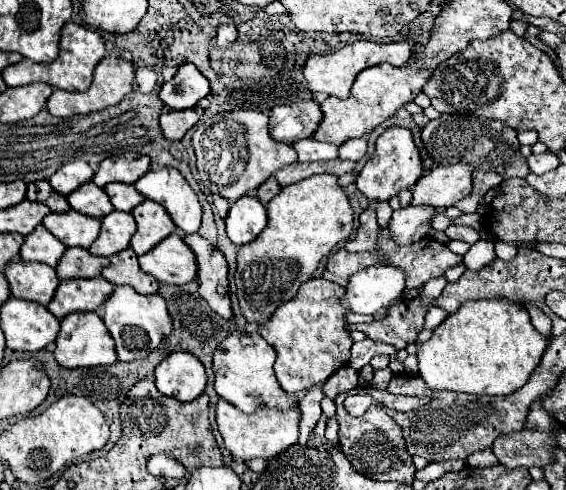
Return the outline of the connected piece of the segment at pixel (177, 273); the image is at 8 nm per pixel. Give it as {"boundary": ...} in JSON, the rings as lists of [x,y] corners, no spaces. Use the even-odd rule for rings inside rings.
{"boundary":[[[176,231],[160,241],[154,249],[144,253],[138,261],[140,267],[148,275],[156,277],[160,283],[184,285],[198,277],[198,263],[194,251]]]}

